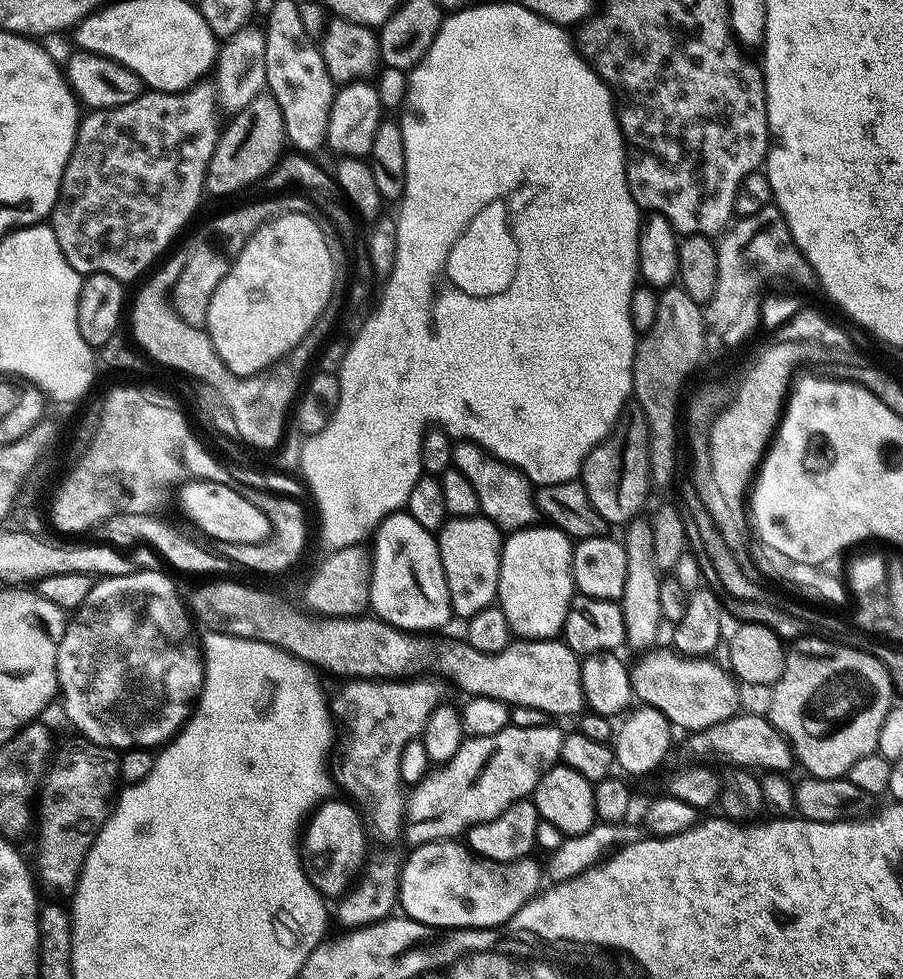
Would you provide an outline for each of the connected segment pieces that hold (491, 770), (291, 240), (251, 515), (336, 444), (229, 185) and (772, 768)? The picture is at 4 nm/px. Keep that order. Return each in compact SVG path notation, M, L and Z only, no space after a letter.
M549 722L529 728L509 726L498 730L498 734L467 737L458 746L458 754L454 754L454 758L429 771L424 780L407 793L404 840L412 846L429 844L435 840L451 840L467 833L476 824L498 818L498 814L502 814L502 810L506 810L514 802L529 799L535 793L538 782L560 760L565 733L559 732L554 724Z
M288 212L285 216L268 220L248 239L226 278L217 284L210 298L206 331L214 342L214 350L218 350L218 358L222 358L234 374L254 376L283 360L326 310L334 290L334 262L330 258L321 221L318 221L316 216L301 212Z
M192 480L179 493L184 512L212 540L221 540L224 546L231 544L262 543L272 535L268 515L254 502L246 499L243 491L231 483Z
M527 3L476 4L473 8L462 8L445 15L430 50L426 50L422 62L418 62L415 68L408 72L406 98L404 99L403 109L398 116L400 129L402 130L402 142L406 146L406 186L404 187L404 196L398 201L400 212L398 211L396 216L398 254L394 258L392 271L388 273L383 281L383 284L385 283L384 293L381 294L376 309L365 318L360 333L354 338L351 337L346 358L340 364L338 373L340 377L340 397L334 414L327 426L318 434L307 437L302 446L302 458L298 472L299 475L304 475L304 480L308 483L313 498L316 499L316 508L320 511L320 532L324 535L325 542L332 544L328 546L335 546L336 548L345 548L351 544L360 544L367 541L375 533L376 527L391 512L401 511L407 505L411 490L414 489L415 484L422 477L420 447L424 441L424 434L429 431L430 426L442 426L443 431L447 432L453 441L472 441L473 444L477 444L478 447L488 451L491 456L496 456L502 462L509 464L510 467L517 468L527 480L532 481L533 485L553 484L554 482L575 480L579 477L581 470L584 468L584 459L615 428L616 421L620 419L625 408L629 407L630 397L633 395L632 363L635 360L638 333L636 327L630 322L630 298L633 290L638 287L638 277L640 275L638 234L640 233L642 209L636 205L630 194L630 186L626 178L628 153L624 143L624 135L620 129L620 119L616 117L617 103L612 90L608 87L606 81L592 69L592 65L584 59L573 33L571 36L568 33L571 31L565 25L556 24L553 20L547 20L545 16L540 16L534 10L530 10Z
M271 94L258 95L248 106L237 111L233 120L223 125L220 141L208 163L204 179L207 195L232 196L267 177L268 171L286 152L282 110Z
M747 710L731 716L726 722L718 722L714 726L693 732L687 739L689 754L697 756L700 759L697 761L700 762L712 762L712 759L716 759L724 764L733 764L731 767L736 770L765 768L763 771L768 774L787 773L787 768L794 764L792 748L768 721L767 715L755 716Z

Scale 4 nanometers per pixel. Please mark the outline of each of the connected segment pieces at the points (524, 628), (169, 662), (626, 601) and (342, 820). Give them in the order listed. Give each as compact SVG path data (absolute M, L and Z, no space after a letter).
M540 527L522 528L505 539L500 555L496 599L517 637L526 640L555 640L564 631L566 614L574 595L574 541L561 528Z
M141 570L131 572L125 576L105 576L93 583L92 589L86 594L85 601L71 613L72 621L63 625L64 633L56 640L56 686L59 703L64 703L64 712L68 720L77 728L79 735L85 740L100 744L104 748L113 750L127 750L129 748L159 749L168 743L188 722L192 709L200 698L200 691L204 688L204 658L202 655L202 640L196 636L197 625L190 615L189 605L180 597L176 584L164 572L147 572Z
M637 518L629 520L623 532L622 543L626 550L626 586L618 603L626 626L624 639L629 649L632 647L648 650L657 643L655 640L660 636L660 624L662 625L664 620L662 606L658 603L662 574L654 562L654 530L647 519Z
M329 798L323 801L311 813L298 844L304 872L308 875L309 882L325 898L343 896L366 863L366 855L364 856L366 825L359 811L347 799L336 799Z

